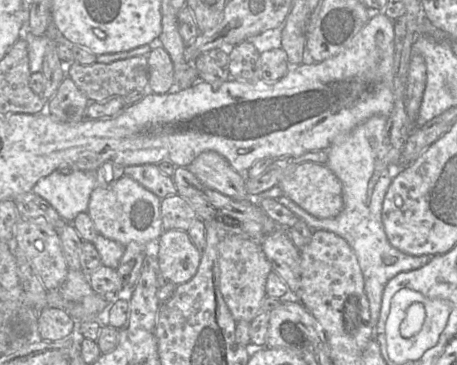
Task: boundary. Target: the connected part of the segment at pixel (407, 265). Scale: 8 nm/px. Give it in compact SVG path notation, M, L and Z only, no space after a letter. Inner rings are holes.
M376 115L336 140L328 148L326 165L339 178L343 190L342 211L332 218L316 218L287 196L276 200L302 219L313 231L333 232L347 241L354 251L364 277L365 293L369 301L372 322L377 325L385 285L400 272L415 270L427 264L434 255L414 256L393 247L382 223L382 205L392 182L388 164L385 129L388 116Z

